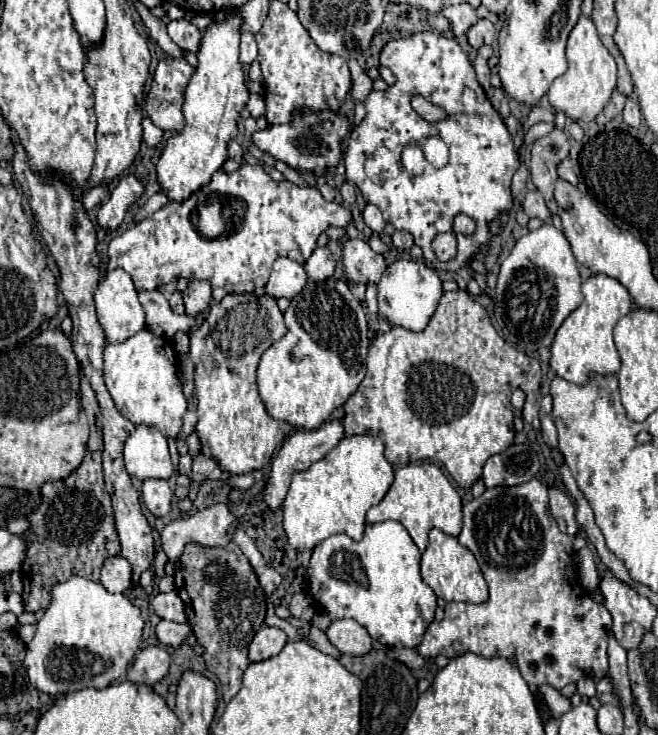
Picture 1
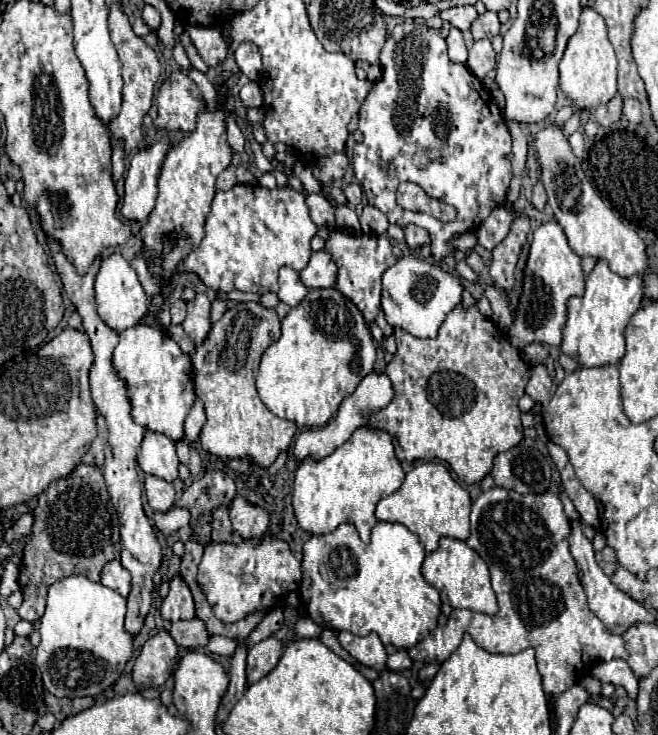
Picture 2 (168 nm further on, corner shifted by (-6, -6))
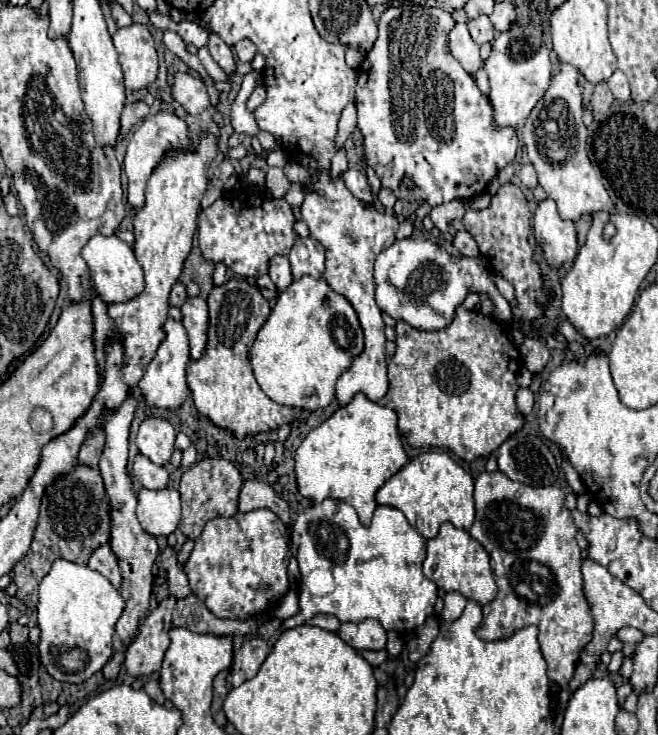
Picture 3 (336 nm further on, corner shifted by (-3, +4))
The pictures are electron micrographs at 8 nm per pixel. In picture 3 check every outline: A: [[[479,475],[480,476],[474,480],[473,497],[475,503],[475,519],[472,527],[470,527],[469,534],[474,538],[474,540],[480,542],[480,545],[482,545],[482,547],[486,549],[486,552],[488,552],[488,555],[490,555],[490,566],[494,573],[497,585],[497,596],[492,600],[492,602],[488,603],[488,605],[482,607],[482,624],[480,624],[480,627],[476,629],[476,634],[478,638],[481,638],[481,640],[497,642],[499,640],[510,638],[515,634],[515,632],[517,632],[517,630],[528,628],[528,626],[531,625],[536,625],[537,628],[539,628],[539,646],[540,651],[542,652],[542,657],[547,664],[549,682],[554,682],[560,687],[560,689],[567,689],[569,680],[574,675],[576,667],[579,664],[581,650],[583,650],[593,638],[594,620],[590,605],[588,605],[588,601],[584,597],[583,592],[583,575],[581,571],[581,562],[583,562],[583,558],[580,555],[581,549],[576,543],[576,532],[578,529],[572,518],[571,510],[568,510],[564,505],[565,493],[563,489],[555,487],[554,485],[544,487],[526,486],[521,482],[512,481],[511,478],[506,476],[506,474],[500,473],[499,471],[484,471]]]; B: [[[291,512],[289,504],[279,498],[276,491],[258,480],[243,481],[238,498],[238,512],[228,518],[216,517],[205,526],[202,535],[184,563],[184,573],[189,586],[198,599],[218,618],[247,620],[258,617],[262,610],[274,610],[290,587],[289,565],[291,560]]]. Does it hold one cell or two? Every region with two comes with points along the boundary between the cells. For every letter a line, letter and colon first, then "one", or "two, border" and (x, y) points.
A: one
B: two, border (238, 511), (244, 512), (265, 507), (270, 509), (289, 526)

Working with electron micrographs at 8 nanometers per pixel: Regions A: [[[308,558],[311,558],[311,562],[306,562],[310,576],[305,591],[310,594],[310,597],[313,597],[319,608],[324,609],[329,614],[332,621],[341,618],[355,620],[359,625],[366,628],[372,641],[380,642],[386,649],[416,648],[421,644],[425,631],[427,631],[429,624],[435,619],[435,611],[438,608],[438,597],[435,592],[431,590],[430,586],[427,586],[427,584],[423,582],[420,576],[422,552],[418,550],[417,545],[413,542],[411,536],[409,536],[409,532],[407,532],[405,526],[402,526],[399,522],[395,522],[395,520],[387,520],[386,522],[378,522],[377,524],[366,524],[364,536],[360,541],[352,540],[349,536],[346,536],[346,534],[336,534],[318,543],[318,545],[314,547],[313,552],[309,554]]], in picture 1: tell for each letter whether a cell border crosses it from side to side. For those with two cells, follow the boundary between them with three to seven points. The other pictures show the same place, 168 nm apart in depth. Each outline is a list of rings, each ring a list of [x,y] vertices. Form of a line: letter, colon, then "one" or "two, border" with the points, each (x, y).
A: one

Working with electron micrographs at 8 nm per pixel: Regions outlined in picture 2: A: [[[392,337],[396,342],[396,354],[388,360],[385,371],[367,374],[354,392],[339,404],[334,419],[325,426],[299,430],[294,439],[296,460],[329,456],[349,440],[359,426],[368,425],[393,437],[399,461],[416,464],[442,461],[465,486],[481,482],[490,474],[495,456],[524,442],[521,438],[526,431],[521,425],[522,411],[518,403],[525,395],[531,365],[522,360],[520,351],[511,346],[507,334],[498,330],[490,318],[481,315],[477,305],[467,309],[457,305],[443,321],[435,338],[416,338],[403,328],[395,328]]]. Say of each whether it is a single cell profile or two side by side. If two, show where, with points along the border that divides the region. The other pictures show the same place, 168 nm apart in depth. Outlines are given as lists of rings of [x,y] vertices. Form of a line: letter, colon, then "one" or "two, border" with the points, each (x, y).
A: two, border (384, 372), (390, 380), (393, 395), (385, 407), (375, 411), (368, 418), (368, 424)

